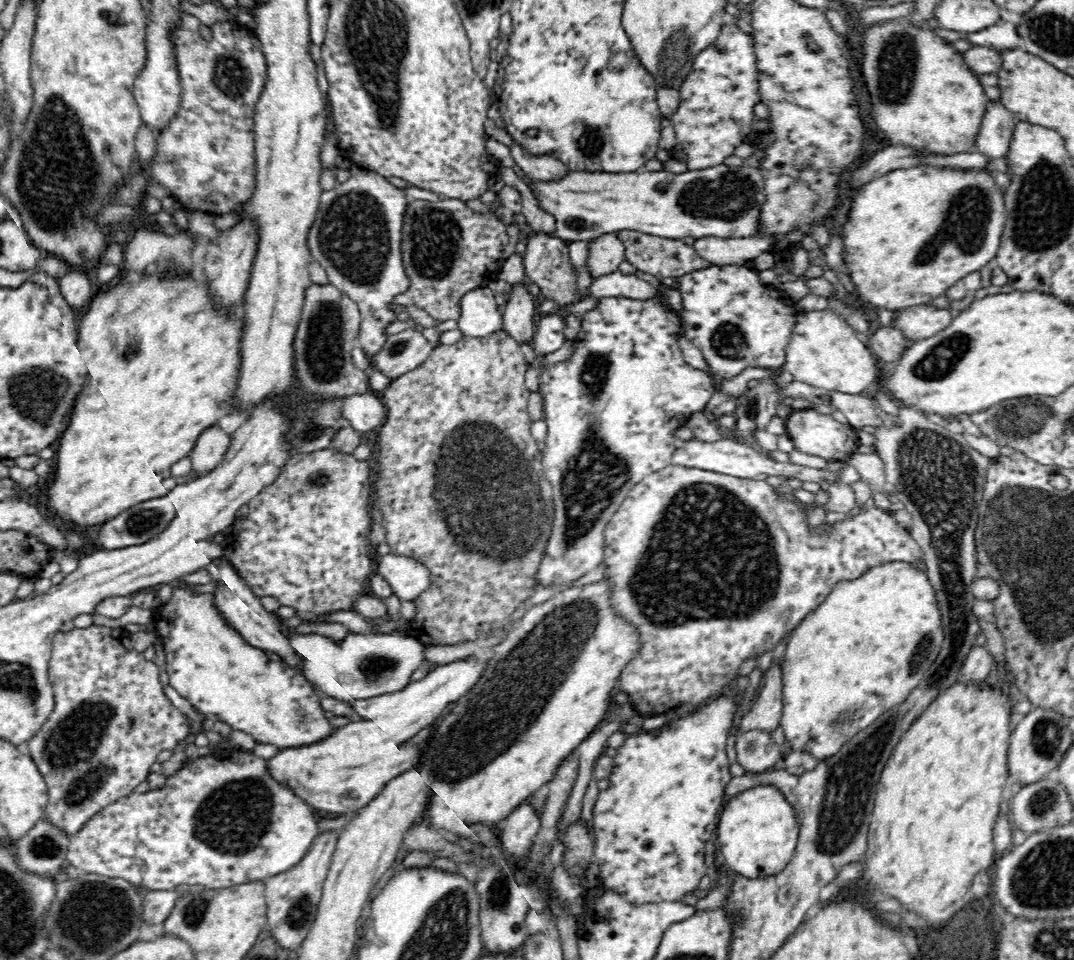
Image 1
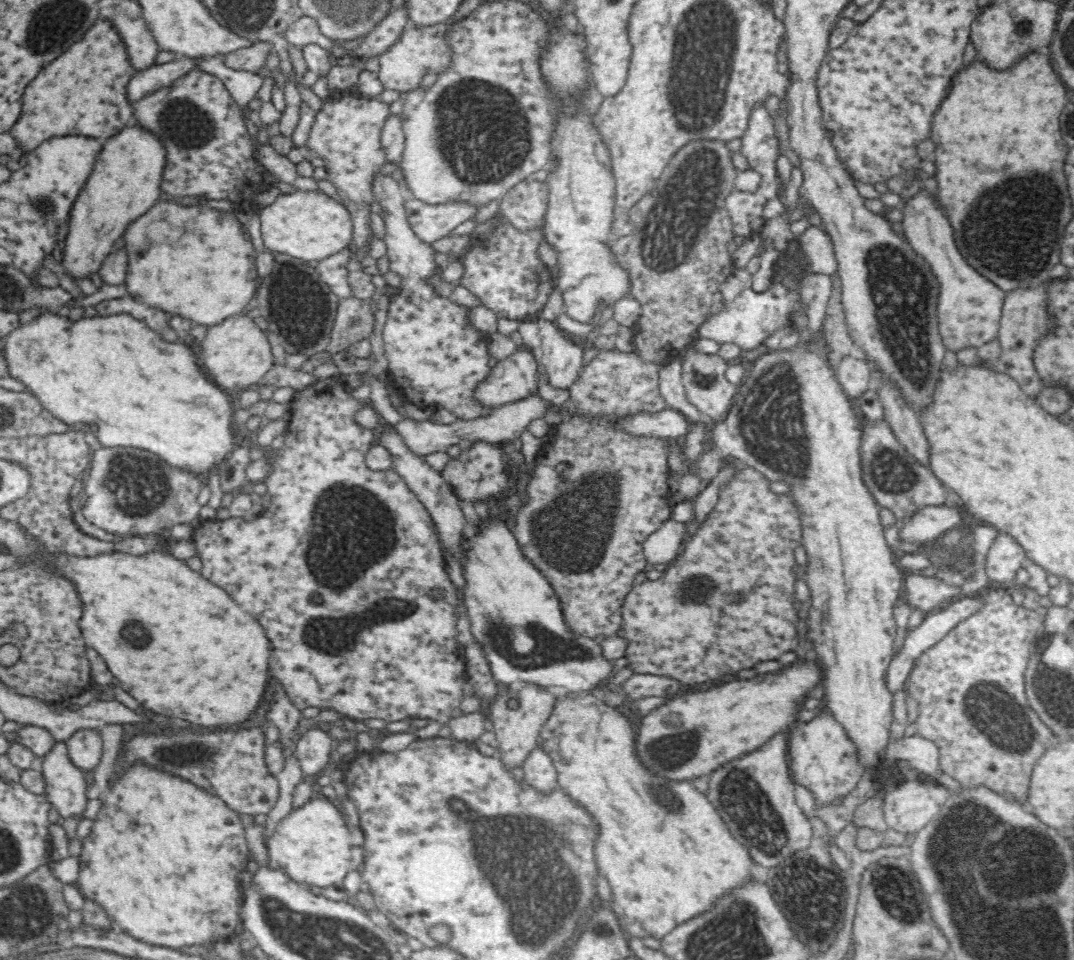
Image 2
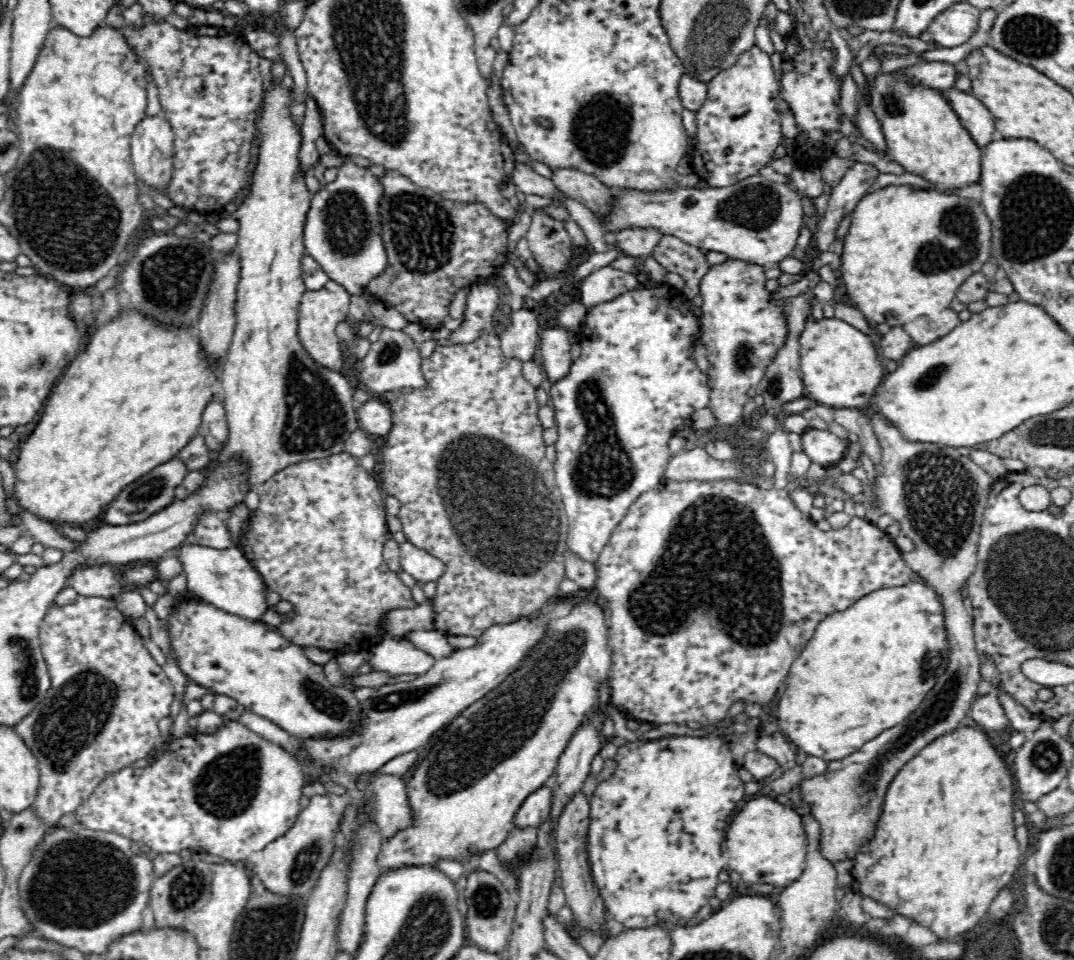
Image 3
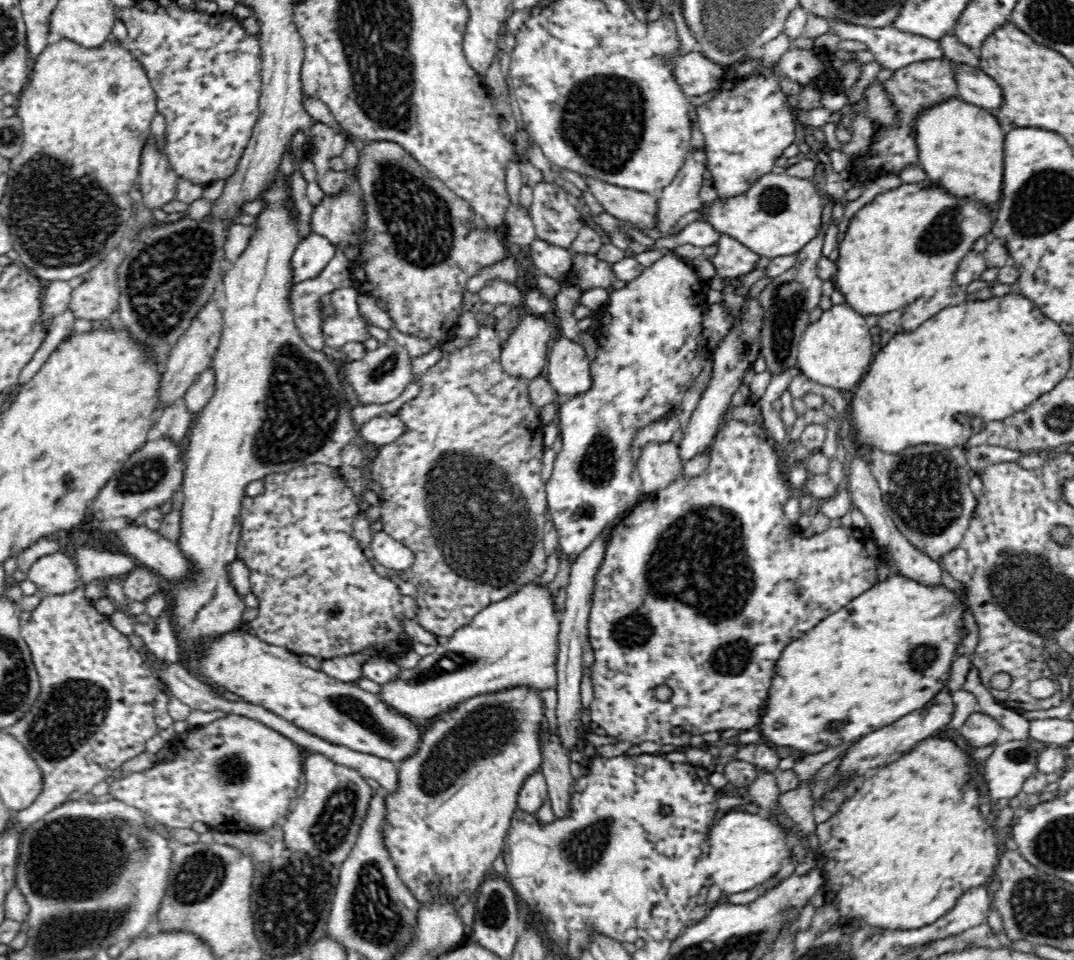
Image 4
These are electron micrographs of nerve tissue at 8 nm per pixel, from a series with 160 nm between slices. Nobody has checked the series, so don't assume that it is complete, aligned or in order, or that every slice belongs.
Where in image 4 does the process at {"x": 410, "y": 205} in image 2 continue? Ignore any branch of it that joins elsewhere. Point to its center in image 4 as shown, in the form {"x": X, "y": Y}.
{"x": 638, "y": 208}

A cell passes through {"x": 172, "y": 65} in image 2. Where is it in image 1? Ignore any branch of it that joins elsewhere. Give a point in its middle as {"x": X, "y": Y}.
{"x": 994, "y": 140}

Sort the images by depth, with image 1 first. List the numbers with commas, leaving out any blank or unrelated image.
1, 3, 4, 2

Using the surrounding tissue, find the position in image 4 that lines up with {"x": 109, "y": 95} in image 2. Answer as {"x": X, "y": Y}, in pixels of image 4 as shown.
{"x": 993, "y": 85}

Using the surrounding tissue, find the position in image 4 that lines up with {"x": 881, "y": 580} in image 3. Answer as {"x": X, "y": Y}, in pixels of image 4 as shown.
{"x": 865, "y": 593}

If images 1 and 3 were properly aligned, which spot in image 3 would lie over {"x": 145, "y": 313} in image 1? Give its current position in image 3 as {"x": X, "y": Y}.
{"x": 152, "y": 315}

